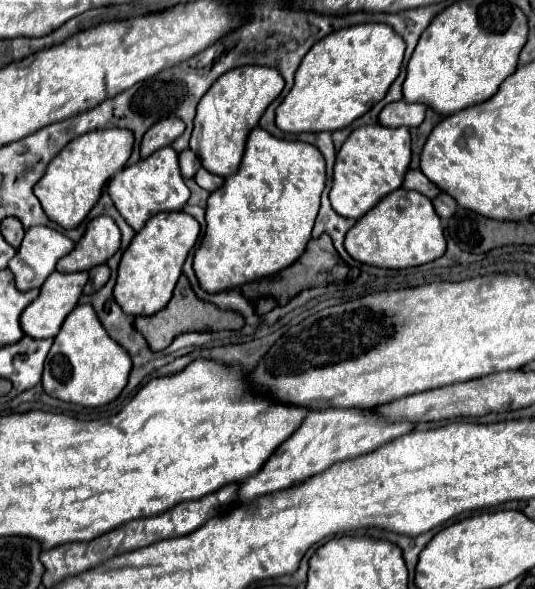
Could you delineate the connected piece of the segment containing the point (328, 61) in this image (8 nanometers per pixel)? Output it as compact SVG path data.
M383 23L339 29L317 41L303 57L295 85L275 111L275 125L285 133L321 133L349 127L379 103L399 75L405 41Z

